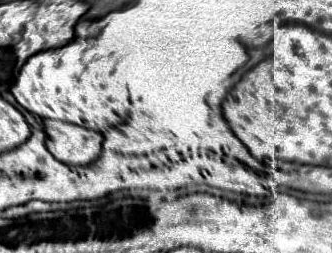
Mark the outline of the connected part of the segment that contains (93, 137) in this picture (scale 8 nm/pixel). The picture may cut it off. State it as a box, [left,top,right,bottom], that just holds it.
[45,120,103,166]

